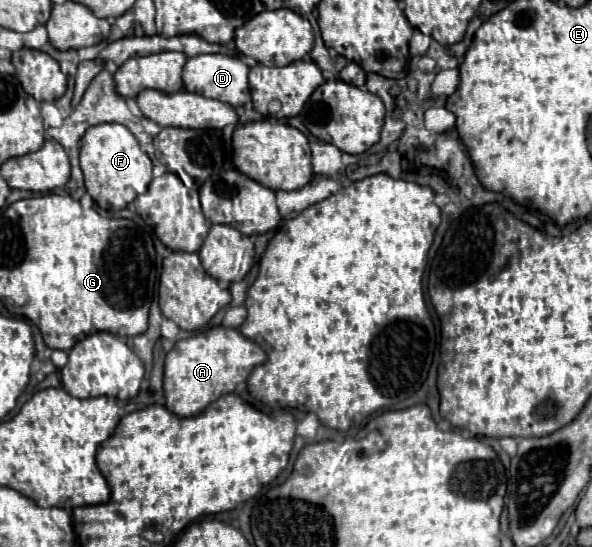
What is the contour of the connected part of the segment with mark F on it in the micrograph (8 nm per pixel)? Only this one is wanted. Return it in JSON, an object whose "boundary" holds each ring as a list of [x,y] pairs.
{"boundary":[[[101,123],[87,129],[81,141],[79,163],[85,177],[87,193],[93,197],[99,209],[105,211],[121,211],[125,209],[137,195],[145,193],[151,183],[151,159],[145,151],[141,151],[133,133],[119,123]]]}

